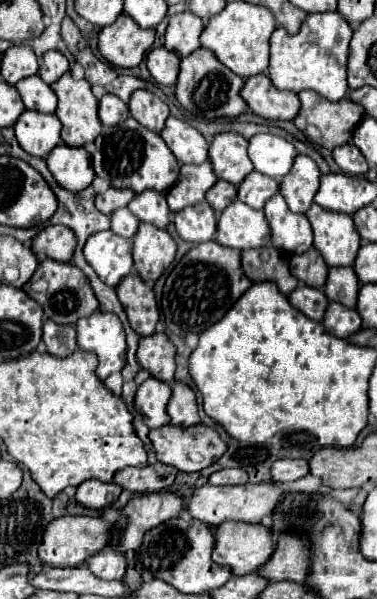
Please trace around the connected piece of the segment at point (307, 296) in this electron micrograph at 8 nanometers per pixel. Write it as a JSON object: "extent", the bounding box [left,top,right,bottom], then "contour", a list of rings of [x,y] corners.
{"extent":[288,285,328,321],"contour":[[[306,285],[296,287],[288,295],[288,301],[296,309],[300,309],[306,317],[310,317],[314,321],[322,321],[322,317],[326,313],[326,307],[328,307],[328,297],[324,295],[324,291],[322,289],[314,289],[314,287],[306,287]]]}

